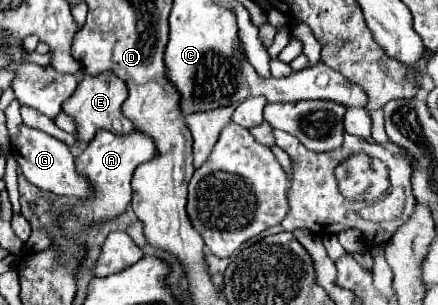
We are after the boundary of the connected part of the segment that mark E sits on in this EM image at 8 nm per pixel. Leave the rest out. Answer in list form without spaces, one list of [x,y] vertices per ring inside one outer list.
[[[83,74],[75,94],[63,104],[63,112],[73,116],[77,124],[77,136],[81,142],[89,142],[99,128],[107,128],[109,132],[115,134],[129,134],[135,126],[131,126],[131,120],[127,120],[127,116],[121,112],[125,98],[127,98],[127,84],[119,82],[115,74],[99,74],[99,76]]]

